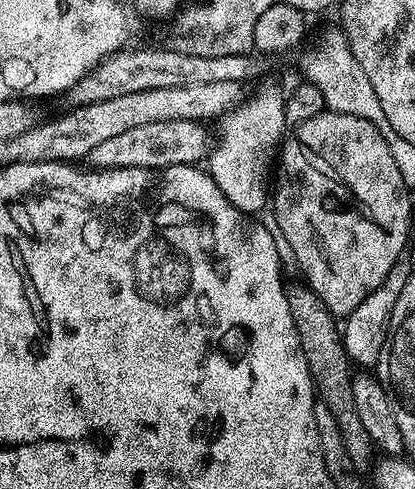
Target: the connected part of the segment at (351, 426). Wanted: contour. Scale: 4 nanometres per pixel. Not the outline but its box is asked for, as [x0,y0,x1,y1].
[285,284,375,473]

